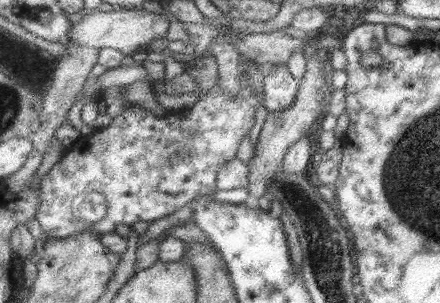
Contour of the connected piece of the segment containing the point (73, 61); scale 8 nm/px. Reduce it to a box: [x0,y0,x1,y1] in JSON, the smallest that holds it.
[30,45,100,155]

